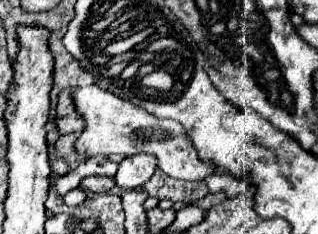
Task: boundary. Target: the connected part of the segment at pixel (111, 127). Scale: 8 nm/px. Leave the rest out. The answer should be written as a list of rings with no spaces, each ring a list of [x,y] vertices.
[[[98,85],[74,87],[72,99],[74,99],[76,111],[84,119],[84,129],[74,143],[76,155],[88,159],[90,155],[106,155],[108,157],[112,153],[120,153],[120,155],[132,157],[138,153],[152,153],[158,159],[158,167],[174,179],[202,181],[214,173],[212,165],[198,161],[196,149],[192,147],[190,139],[186,139],[186,131],[182,129],[180,123],[168,121],[168,119],[158,119],[158,117],[150,115],[148,111],[132,105],[130,101],[120,99],[120,97],[112,95],[110,91],[100,89]]]

